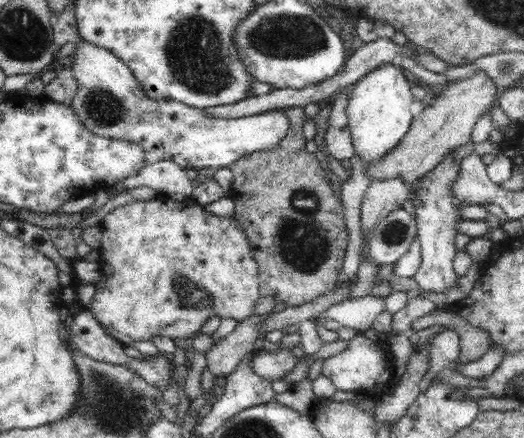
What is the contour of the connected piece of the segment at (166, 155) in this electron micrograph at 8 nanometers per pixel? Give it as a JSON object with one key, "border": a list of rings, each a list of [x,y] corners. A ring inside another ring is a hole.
{"border":[[[81,42],[73,60],[73,76],[79,82],[79,92],[71,104],[73,114],[93,134],[137,142],[147,152],[147,164],[161,160],[175,162],[181,170],[219,170],[229,168],[239,158],[271,150],[287,134],[289,122],[283,110],[245,116],[245,118],[215,118],[201,108],[183,102],[167,102],[149,98],[131,68],[105,48]]]}

